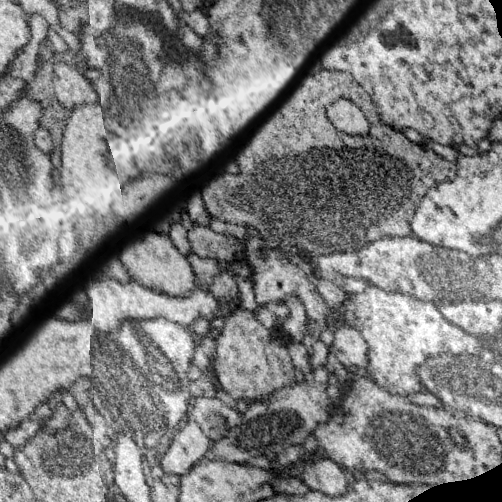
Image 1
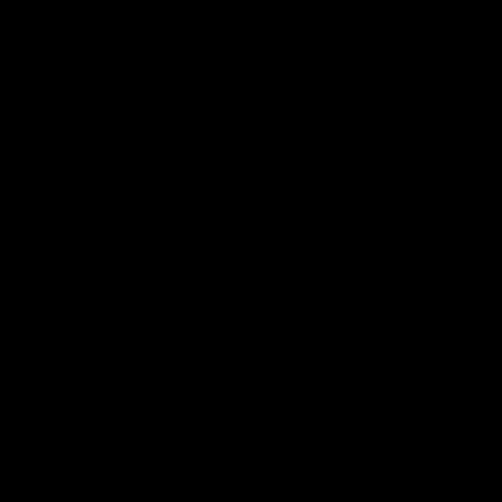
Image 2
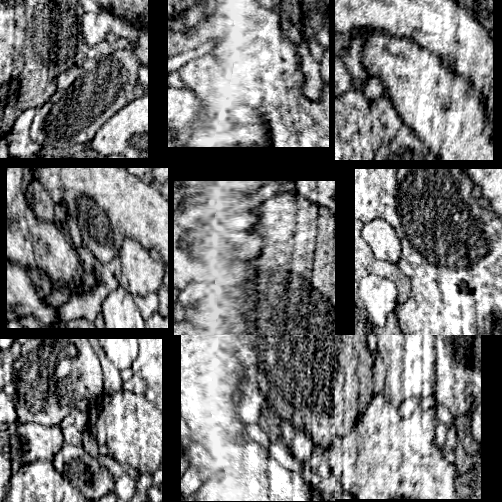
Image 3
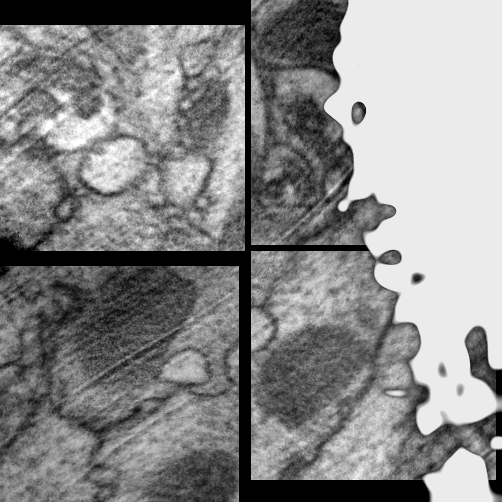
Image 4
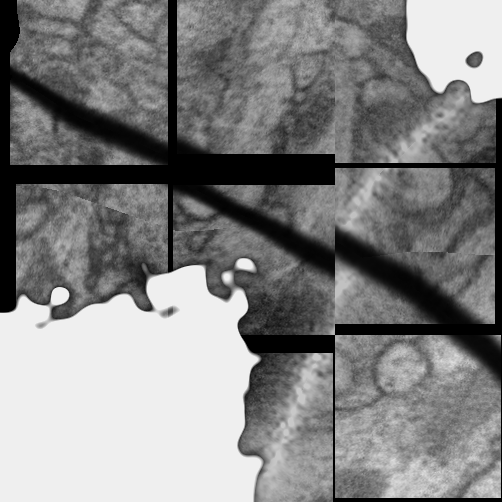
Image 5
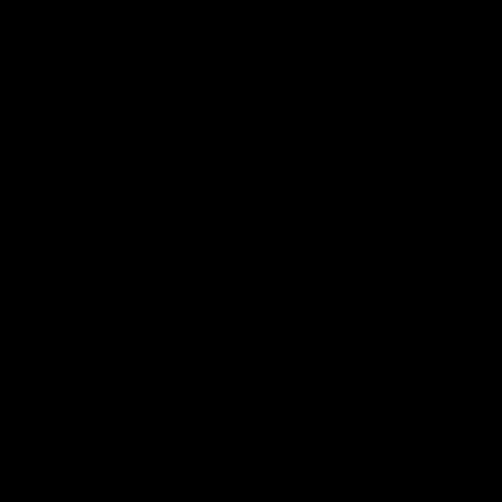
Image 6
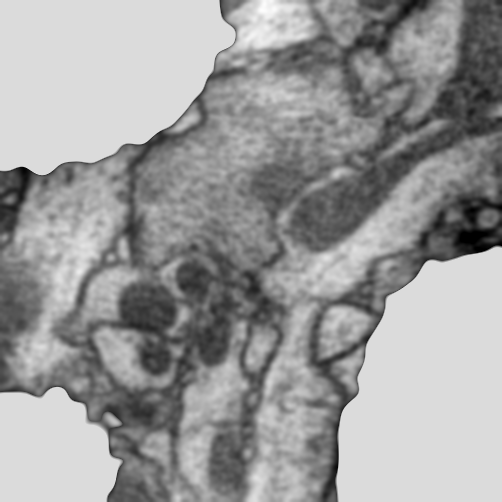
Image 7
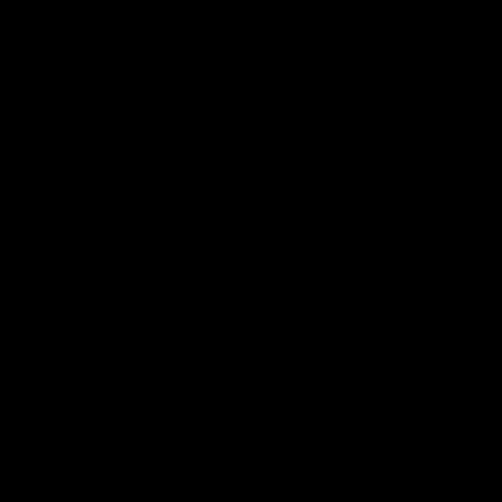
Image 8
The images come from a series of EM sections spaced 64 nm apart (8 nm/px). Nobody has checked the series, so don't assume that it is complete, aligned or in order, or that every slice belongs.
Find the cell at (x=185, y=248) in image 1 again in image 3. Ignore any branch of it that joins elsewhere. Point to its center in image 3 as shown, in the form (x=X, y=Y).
(x=146, y=305)

